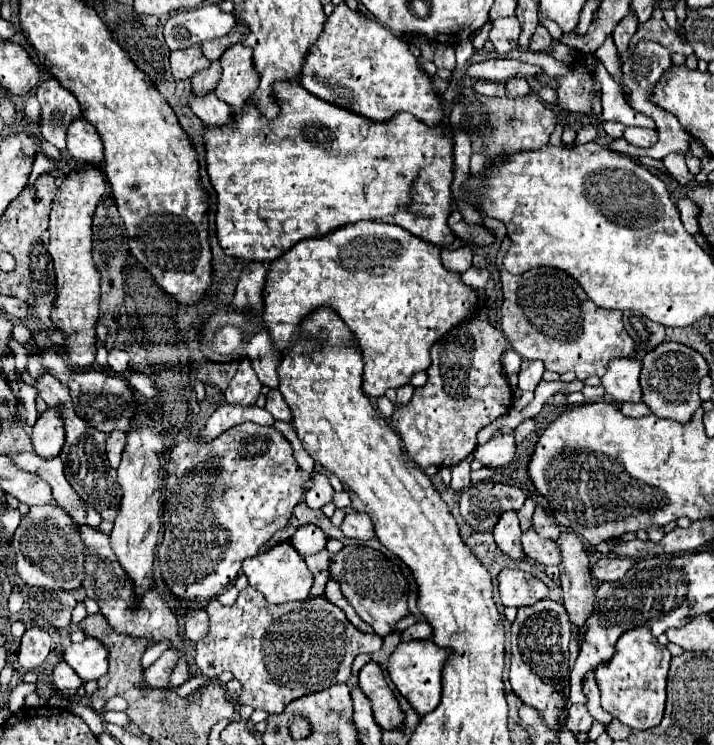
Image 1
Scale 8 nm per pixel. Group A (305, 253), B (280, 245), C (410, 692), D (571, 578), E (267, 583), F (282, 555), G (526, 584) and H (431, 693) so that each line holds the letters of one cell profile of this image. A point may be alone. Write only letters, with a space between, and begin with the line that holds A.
A
B
C H
D
E F
G

